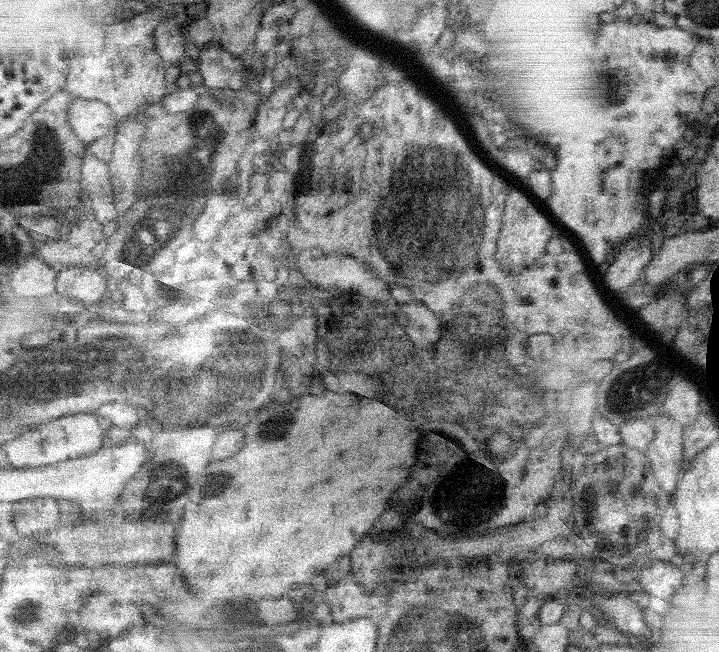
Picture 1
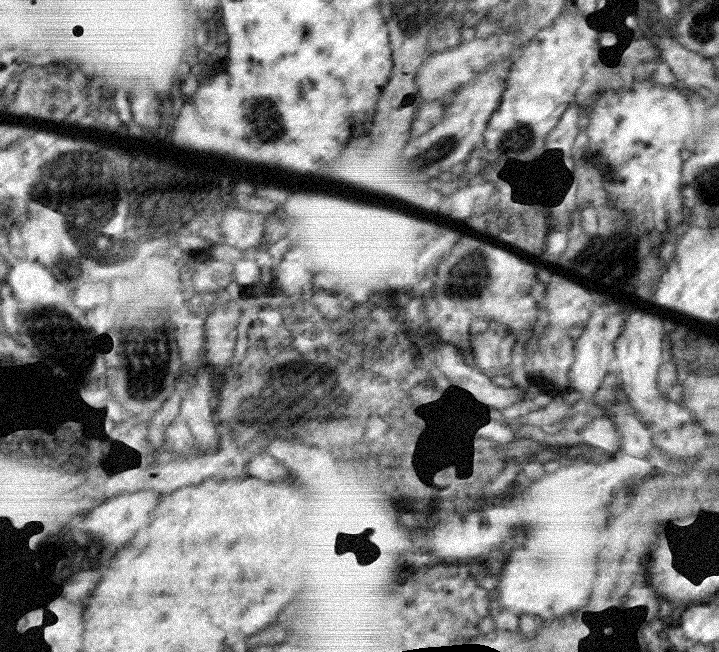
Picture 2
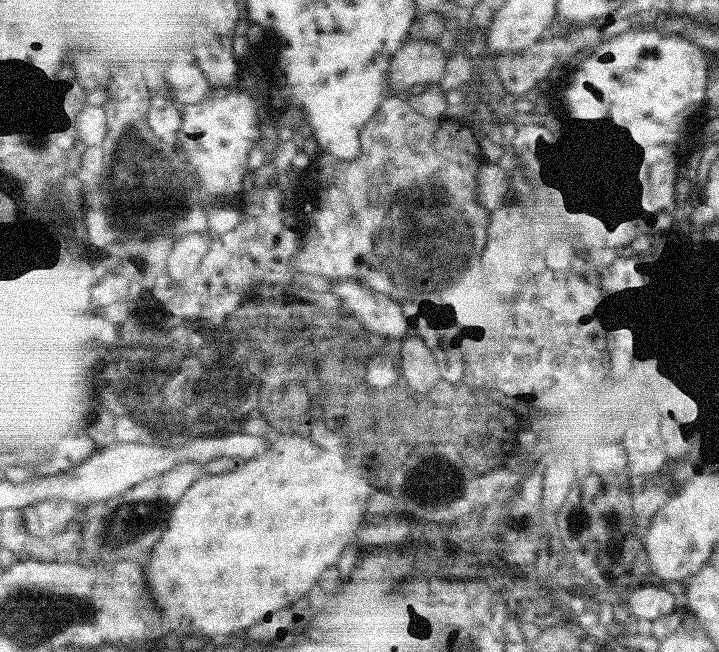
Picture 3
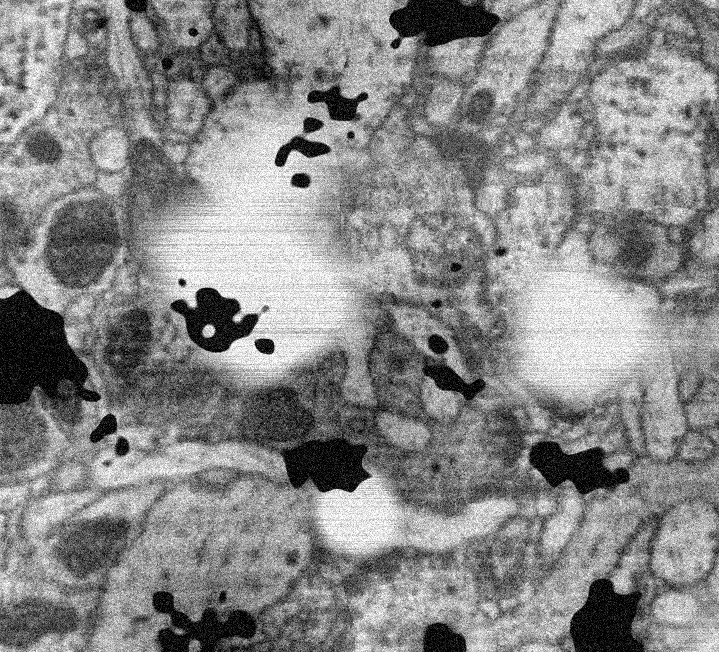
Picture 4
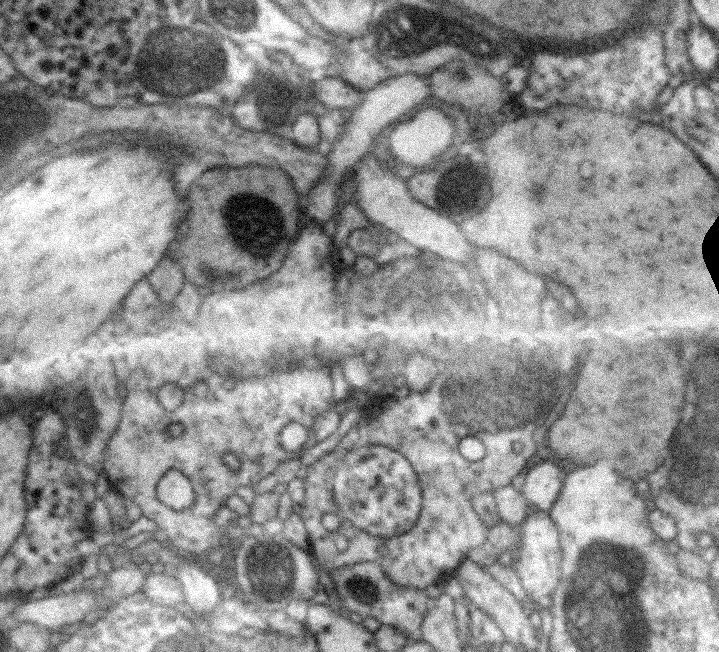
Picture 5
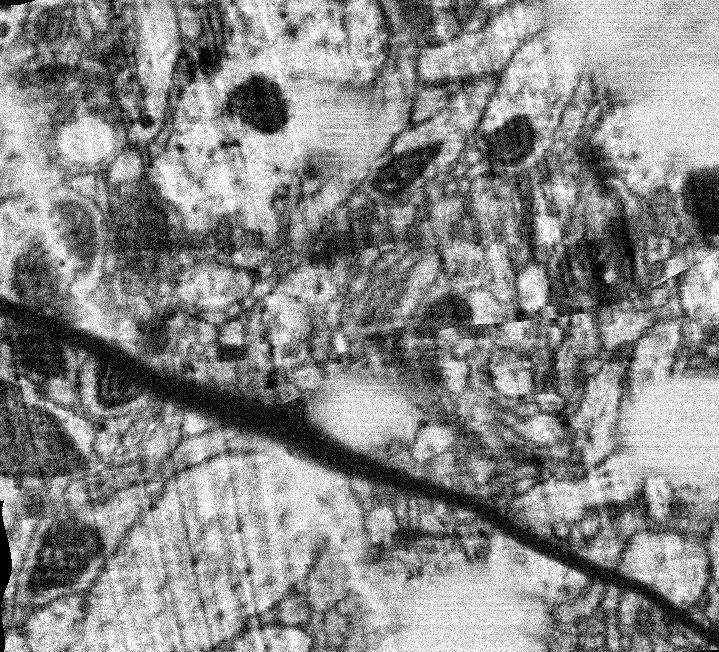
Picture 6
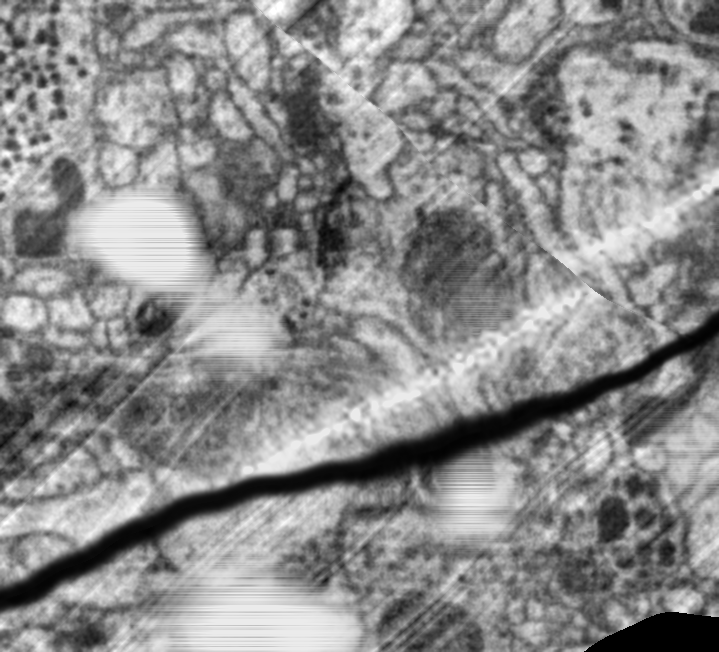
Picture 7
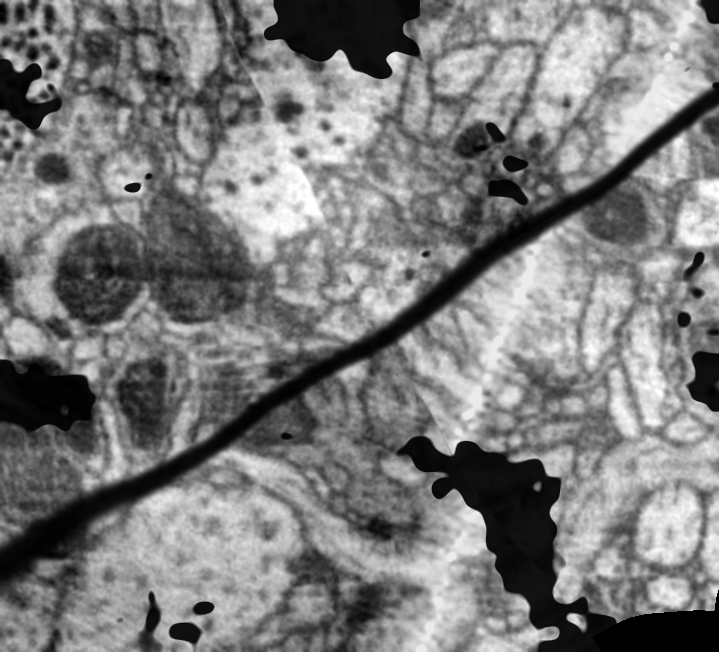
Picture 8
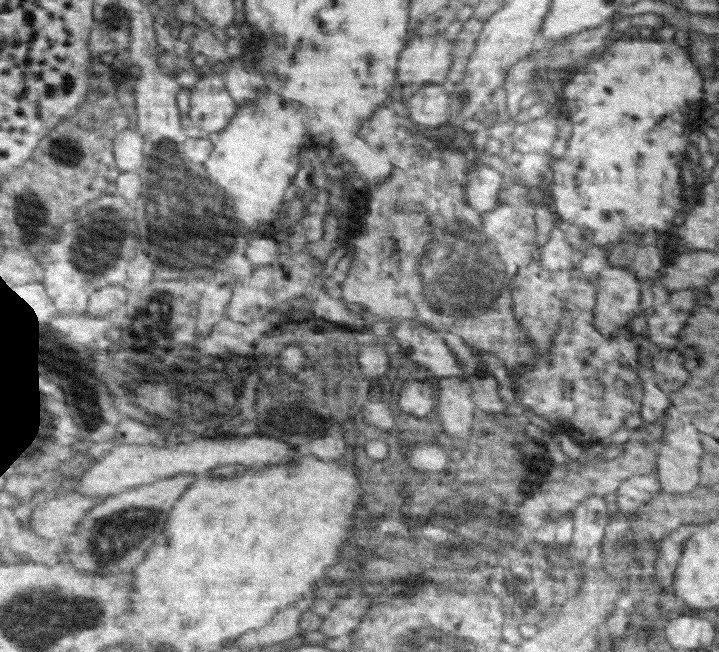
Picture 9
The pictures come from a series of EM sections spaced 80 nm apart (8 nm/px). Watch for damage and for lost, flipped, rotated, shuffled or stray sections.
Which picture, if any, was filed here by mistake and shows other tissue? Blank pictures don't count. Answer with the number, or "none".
5

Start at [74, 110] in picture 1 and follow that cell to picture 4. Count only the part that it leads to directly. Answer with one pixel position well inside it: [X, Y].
[110, 151]

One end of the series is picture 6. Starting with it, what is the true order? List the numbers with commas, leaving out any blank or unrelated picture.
6, 2, 8, 4, 9, 3, 7, 1

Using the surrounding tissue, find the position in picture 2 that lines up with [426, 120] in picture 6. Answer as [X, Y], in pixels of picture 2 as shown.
[429, 128]

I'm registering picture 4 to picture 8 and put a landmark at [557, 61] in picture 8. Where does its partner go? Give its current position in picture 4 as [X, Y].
[562, 36]

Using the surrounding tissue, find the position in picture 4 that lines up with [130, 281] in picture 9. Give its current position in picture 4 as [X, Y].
[112, 283]

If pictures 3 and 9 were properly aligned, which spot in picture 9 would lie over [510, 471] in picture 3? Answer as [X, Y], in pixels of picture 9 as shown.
[545, 497]

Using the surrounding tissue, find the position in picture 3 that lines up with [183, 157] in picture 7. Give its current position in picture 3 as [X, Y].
[153, 118]

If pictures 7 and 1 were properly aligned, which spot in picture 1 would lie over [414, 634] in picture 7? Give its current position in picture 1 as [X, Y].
[421, 644]

